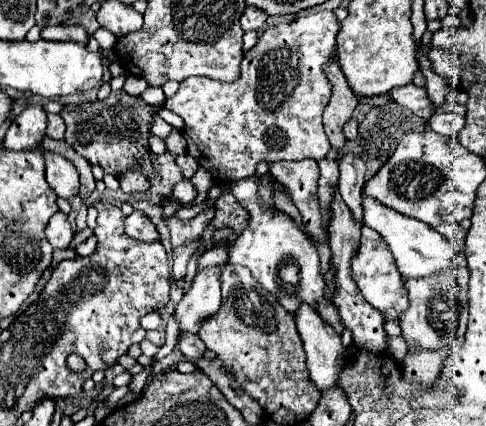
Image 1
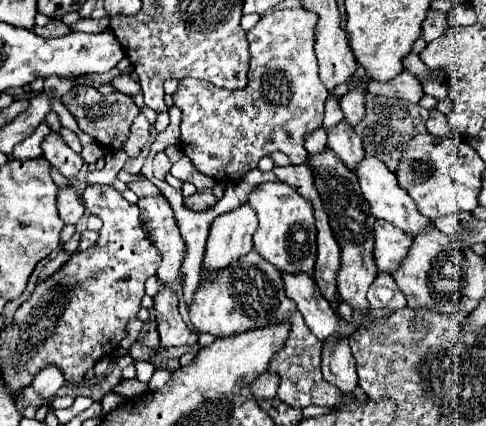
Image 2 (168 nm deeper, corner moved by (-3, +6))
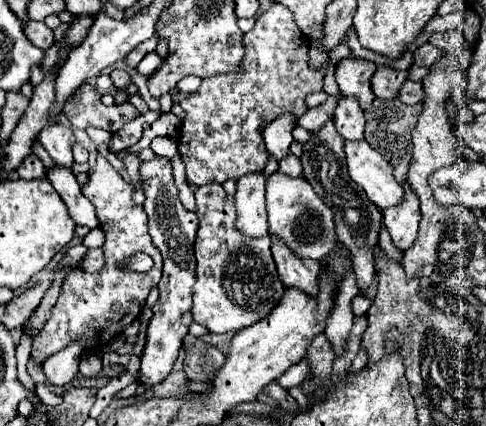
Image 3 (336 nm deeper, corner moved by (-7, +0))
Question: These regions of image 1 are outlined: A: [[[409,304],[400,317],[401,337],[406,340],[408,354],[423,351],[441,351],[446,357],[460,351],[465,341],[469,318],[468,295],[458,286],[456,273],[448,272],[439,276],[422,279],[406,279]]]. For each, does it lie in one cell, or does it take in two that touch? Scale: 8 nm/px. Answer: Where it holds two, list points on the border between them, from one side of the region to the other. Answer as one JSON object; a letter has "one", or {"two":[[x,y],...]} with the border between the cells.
{"A":"one"}

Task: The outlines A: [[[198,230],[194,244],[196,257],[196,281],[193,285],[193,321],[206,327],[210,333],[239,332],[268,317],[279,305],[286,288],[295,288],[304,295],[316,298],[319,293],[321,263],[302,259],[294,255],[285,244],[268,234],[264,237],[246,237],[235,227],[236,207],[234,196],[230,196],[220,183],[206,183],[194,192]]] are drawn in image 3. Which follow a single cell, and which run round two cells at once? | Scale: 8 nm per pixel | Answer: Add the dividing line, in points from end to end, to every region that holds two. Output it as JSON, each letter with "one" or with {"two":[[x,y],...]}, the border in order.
{"A":{"two":[[272,238],[270,244],[271,255],[278,278],[286,287]]}}

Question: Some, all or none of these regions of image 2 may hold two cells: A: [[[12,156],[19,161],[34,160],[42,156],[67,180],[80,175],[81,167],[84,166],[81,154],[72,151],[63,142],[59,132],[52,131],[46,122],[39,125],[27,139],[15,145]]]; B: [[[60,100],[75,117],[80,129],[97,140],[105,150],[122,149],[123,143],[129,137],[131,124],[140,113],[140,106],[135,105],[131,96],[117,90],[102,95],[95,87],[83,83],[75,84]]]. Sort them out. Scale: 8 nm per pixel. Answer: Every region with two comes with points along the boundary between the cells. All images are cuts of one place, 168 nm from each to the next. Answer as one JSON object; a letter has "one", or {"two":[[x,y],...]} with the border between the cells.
{"A":{"two":[[51,131],[40,143],[42,155]]},"B":"one"}

